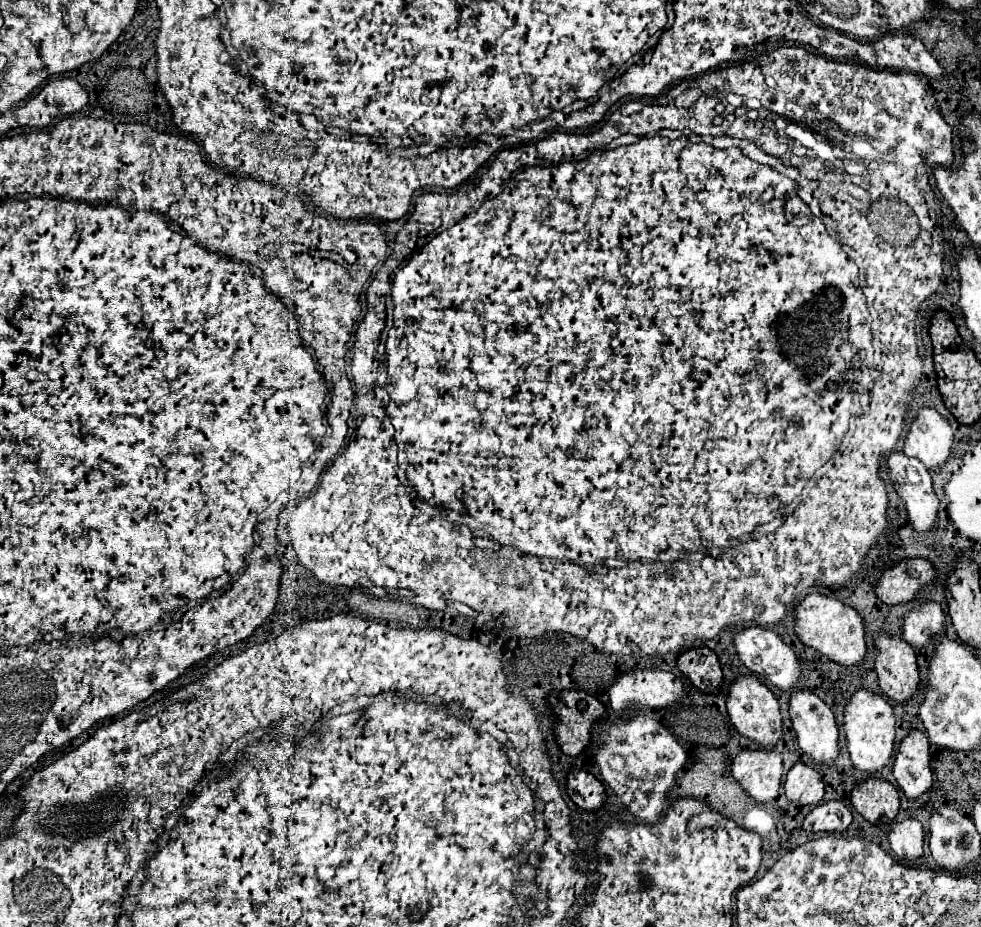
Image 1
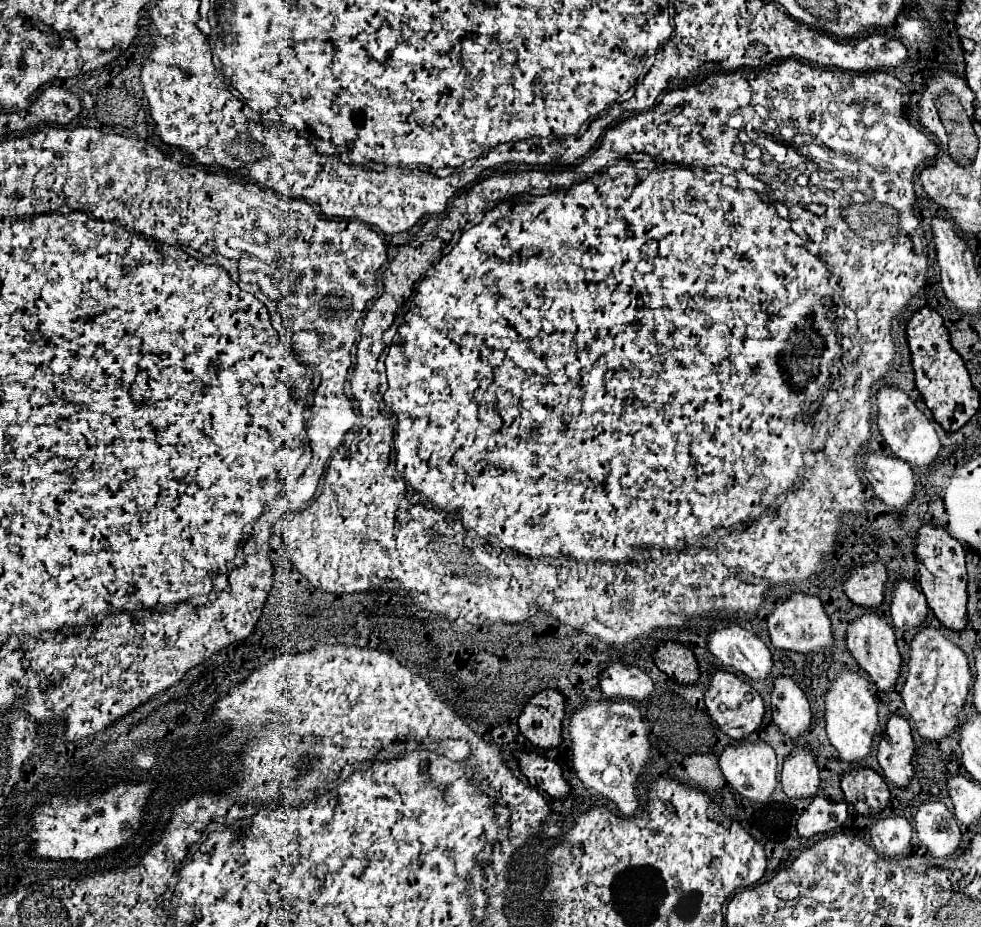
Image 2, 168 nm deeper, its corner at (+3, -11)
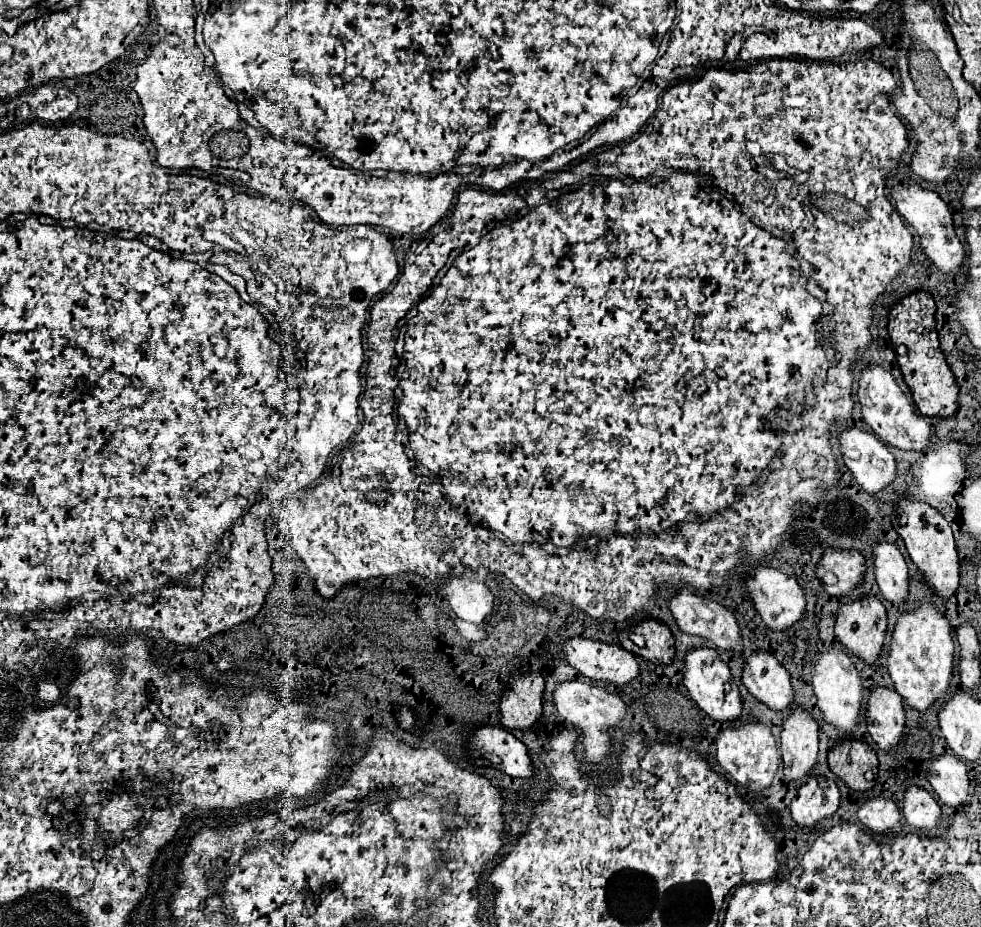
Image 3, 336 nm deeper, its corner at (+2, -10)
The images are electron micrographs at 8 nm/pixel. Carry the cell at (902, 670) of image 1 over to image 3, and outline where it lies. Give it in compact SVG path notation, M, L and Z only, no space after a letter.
M876 596L840 606L836 618L838 640L862 662L874 664L886 636L886 610Z

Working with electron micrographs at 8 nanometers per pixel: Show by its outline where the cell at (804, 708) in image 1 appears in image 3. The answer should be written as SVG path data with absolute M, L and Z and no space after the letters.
M754 652L744 666L742 682L772 710L788 710L794 704L794 686L786 668L770 652Z

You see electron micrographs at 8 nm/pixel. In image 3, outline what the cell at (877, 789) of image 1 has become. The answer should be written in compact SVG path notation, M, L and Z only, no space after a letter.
M846 738L828 754L830 770L854 792L868 792L876 786L878 758L864 740Z

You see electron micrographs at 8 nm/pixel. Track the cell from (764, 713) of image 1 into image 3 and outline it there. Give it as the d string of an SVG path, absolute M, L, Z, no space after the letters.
M698 648L686 654L686 668L684 668L684 684L692 696L692 700L712 718L718 722L734 722L744 708L742 696L738 686L732 682L730 668L718 658L712 648Z

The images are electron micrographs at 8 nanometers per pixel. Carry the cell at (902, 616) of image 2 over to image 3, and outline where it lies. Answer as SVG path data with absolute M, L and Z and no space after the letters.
M880 542L874 548L876 582L884 598L892 604L908 602L908 568L900 550L890 542Z

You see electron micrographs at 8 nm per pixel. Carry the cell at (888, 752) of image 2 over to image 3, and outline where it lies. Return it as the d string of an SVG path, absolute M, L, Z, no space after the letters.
M874 688L868 700L868 734L880 750L892 752L904 738L902 698L888 688Z

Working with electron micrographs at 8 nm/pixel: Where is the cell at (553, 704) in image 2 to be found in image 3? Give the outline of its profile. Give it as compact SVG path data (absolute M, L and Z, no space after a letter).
M536 672L516 676L512 680L514 694L506 694L500 704L502 724L508 730L528 730L544 714L542 696L544 696L544 678Z

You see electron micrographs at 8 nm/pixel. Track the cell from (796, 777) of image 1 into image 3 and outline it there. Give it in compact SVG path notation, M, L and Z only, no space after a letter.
M796 710L784 720L782 762L790 782L804 780L818 760L818 724L804 710Z

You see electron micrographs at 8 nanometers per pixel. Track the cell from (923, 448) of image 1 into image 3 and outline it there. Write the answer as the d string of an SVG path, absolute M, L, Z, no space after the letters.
M872 366L864 370L858 382L858 400L862 404L864 422L868 422L868 426L884 444L900 450L916 450L916 452L928 446L932 434L930 426L926 424L922 414L918 414L916 408L908 402L908 398L904 396L904 392L900 390L900 386L896 384L894 376L888 370L880 366Z

